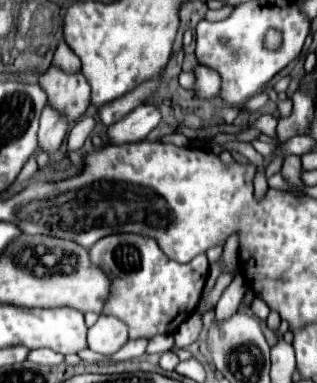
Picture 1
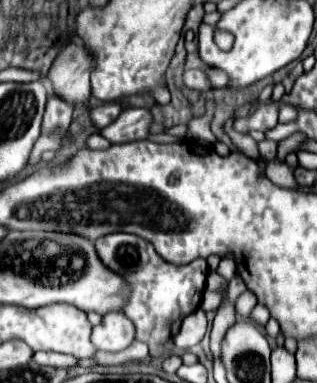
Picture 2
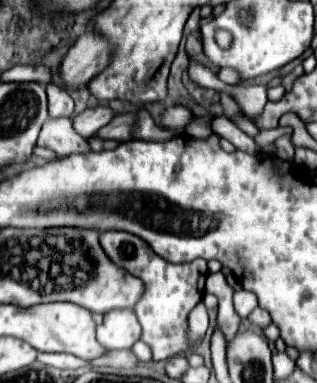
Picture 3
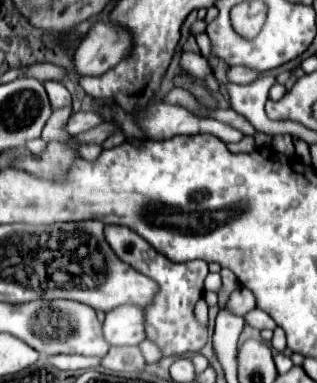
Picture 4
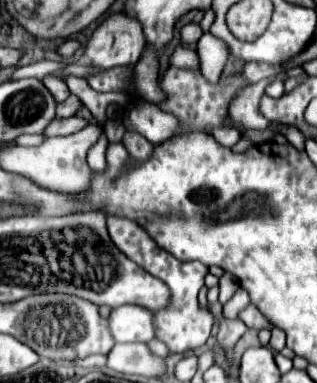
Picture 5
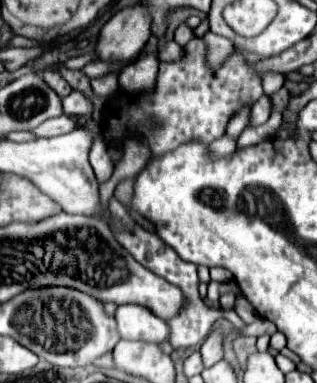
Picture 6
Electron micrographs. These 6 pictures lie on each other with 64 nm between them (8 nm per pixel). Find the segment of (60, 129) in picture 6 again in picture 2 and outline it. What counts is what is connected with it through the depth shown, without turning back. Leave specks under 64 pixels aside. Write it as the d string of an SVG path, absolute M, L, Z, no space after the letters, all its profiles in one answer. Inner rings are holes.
M106 102L106 104L92 110L92 116L90 116L92 124L96 128L106 128L108 124L112 124L120 116L122 110L124 110L124 106L120 102Z

